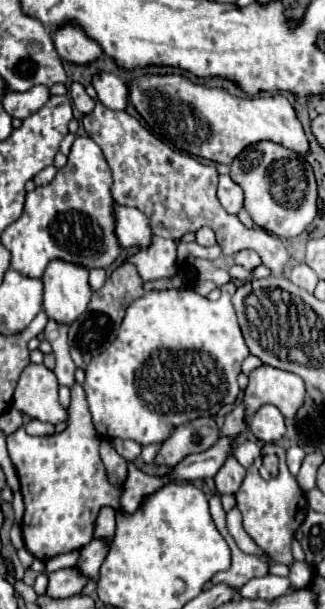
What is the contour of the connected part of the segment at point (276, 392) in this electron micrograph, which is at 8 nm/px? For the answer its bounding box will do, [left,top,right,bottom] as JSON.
[244,366,306,418]

